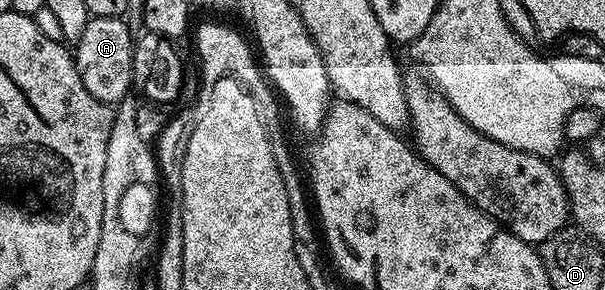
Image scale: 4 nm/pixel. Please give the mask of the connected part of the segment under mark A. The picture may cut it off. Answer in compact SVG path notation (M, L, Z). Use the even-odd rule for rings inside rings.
M92 17L85 32L75 43L74 58L82 83L94 99L110 106L118 105L130 93L131 47L133 33L122 17Z

